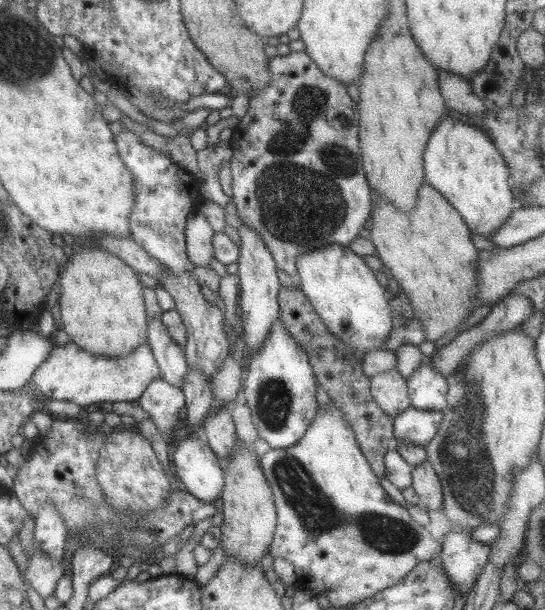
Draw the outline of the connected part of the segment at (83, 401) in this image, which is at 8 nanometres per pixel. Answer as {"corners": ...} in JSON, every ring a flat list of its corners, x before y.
{"corners":[[68,341,62,346,54,346,49,352,48,358,34,371,28,379,25,388,32,390,42,398,72,401,79,406,90,405,90,403,100,403,100,401,136,401,144,387,152,379,160,378,160,371,151,353,151,347,147,343,140,344,131,355,123,357,103,357,102,355,91,355,86,351,81,351,76,344]]}

